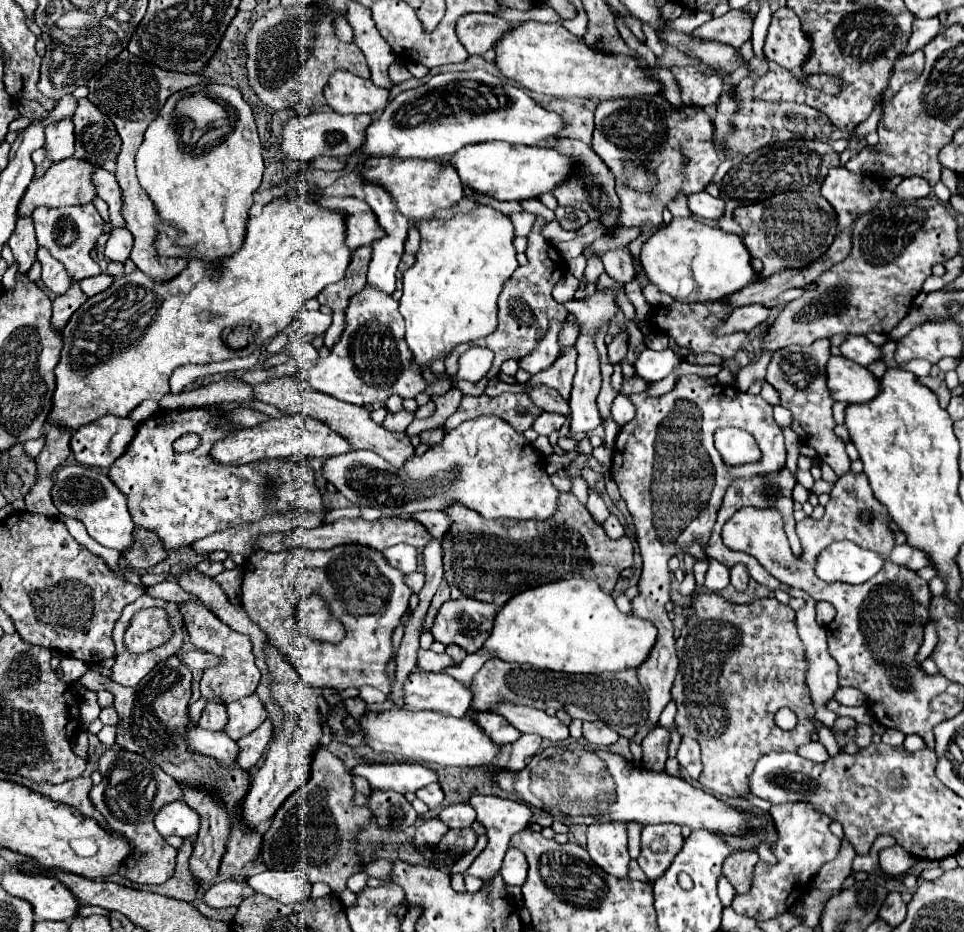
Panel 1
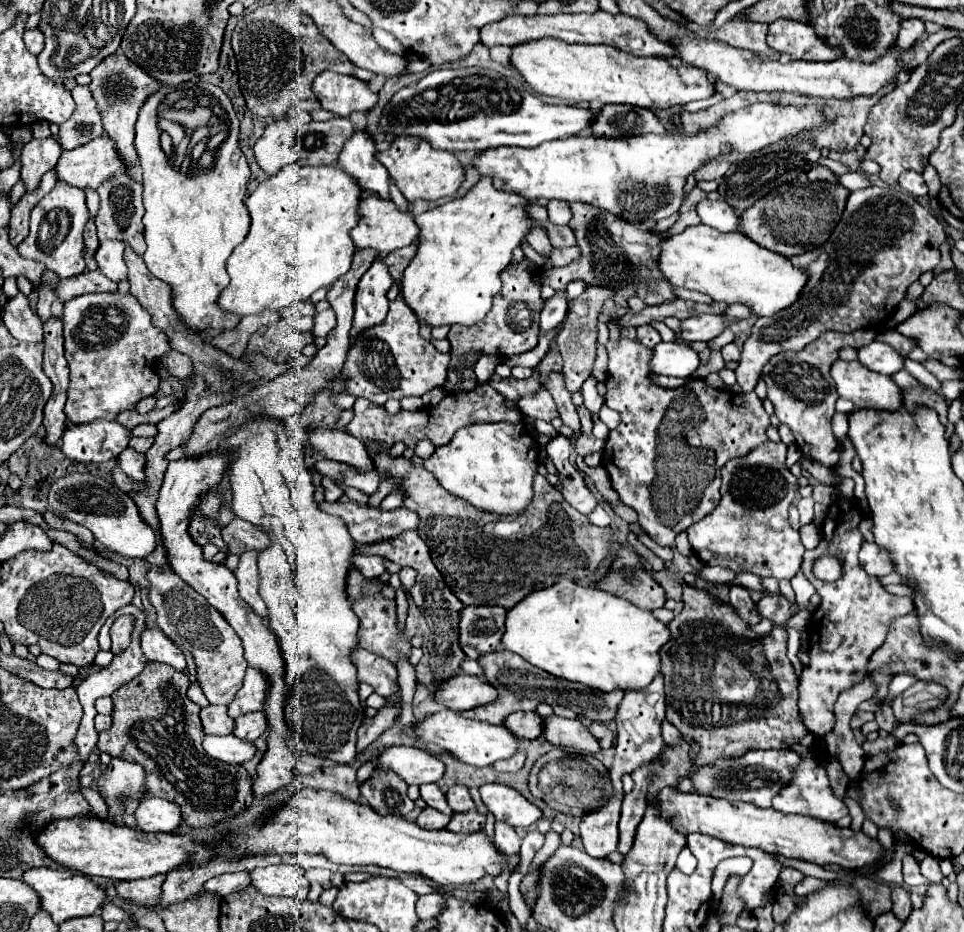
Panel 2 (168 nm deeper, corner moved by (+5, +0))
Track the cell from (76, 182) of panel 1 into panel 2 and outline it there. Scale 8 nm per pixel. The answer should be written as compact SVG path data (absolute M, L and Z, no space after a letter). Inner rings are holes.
M100 135L76 149L62 151L62 157L56 165L58 179L64 179L80 189L96 189L106 179L126 171L126 161L120 157L114 141L108 135Z

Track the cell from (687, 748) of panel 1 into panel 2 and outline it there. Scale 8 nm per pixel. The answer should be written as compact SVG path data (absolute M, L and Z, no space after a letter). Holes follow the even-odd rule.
M664 719L662 721L662 739L664 743L678 743L678 739L682 739L682 733L678 733L678 729L668 719Z

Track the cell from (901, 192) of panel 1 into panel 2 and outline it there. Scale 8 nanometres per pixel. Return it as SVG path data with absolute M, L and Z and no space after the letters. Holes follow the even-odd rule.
M904 171L900 175L900 187L910 191L916 197L926 197L928 195L928 187L926 187L922 175L916 173L916 171Z

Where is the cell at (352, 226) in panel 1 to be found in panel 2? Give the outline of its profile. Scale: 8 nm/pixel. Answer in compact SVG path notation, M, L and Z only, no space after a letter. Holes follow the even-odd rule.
M370 193L360 201L360 213L362 213L360 223L350 231L350 237L358 249L372 247L372 249L378 249L382 255L388 255L394 249L400 249L410 245L412 241L414 243L418 241L420 231L414 221L414 215L400 211L392 199L382 199L382 197L378 199L378 195Z

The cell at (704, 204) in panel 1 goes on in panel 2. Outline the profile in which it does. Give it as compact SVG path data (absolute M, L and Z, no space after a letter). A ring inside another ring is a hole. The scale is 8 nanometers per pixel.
M710 199L700 201L698 203L698 215L700 215L704 225L710 225L718 231L724 231L724 233L738 231L740 215L734 211L734 207L730 207L722 199L720 201L710 201Z

